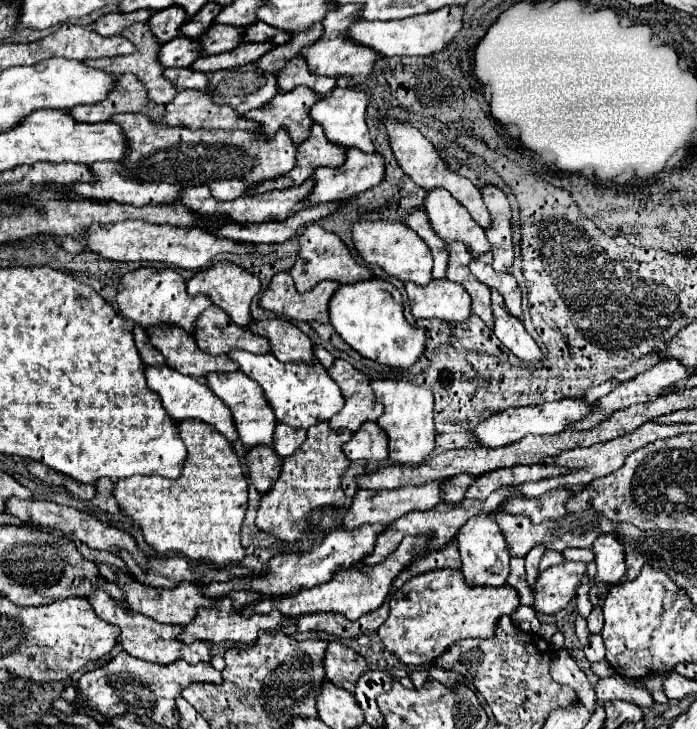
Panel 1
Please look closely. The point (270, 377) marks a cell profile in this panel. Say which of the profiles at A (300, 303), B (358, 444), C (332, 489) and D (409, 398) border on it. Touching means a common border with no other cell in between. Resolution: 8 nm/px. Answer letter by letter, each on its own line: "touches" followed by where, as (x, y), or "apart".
A: apart
B: apart
C: touches (317, 423)
D: apart

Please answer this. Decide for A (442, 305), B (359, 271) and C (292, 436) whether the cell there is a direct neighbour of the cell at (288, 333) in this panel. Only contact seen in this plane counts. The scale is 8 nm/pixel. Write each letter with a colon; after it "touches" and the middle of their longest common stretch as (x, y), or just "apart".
A: apart
B: apart
C: apart

